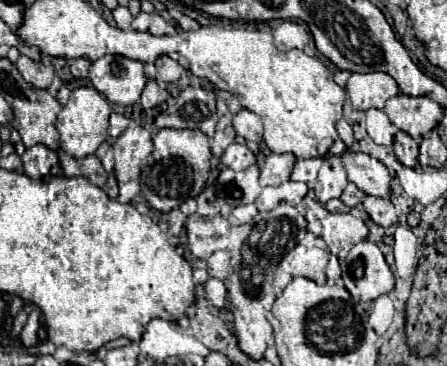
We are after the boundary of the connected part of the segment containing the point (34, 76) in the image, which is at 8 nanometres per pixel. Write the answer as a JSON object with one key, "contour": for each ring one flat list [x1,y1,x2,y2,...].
{"contour":[[21,55,19,61,17,61,17,69,19,69,21,77,23,77,29,85,33,85,35,89,47,89,47,87,51,85,53,77,55,77,55,73,53,73,53,69,51,69,49,65,33,63,33,61,29,61,29,59,23,57,23,55]]}

